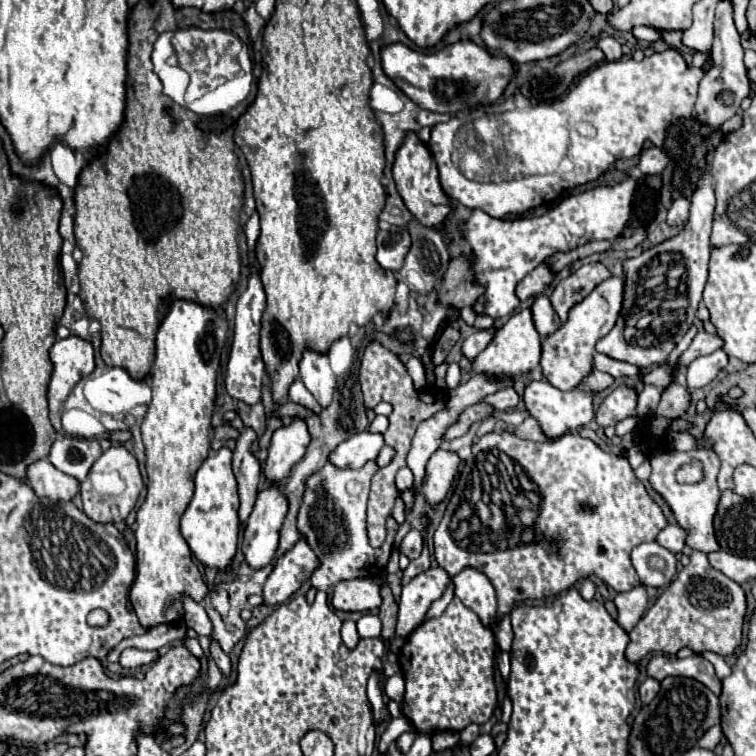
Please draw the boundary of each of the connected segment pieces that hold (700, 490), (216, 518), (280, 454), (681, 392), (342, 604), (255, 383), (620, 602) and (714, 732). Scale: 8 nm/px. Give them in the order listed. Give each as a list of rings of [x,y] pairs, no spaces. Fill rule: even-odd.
[[[662,445],[662,451],[656,451],[656,455],[650,457],[650,463],[652,463],[652,475],[650,475],[650,485],[664,497],[664,501],[672,507],[674,515],[676,515],[676,521],[680,527],[684,527],[688,531],[688,537],[686,537],[686,545],[696,549],[696,551],[702,551],[702,553],[712,553],[712,551],[718,551],[720,545],[716,541],[716,535],[714,535],[714,513],[716,513],[716,507],[718,507],[718,499],[720,499],[720,489],[716,485],[716,475],[718,475],[718,469],[720,469],[720,459],[716,453],[708,453],[708,451],[690,451],[690,453],[680,453],[680,451],[674,451],[666,445]],[[698,459],[704,467],[704,479],[700,483],[678,483],[676,481],[676,471]]]
[[[222,447],[220,451],[212,453],[198,469],[194,483],[196,483],[194,499],[190,501],[180,523],[182,535],[188,541],[194,557],[202,565],[210,569],[228,571],[236,555],[238,533],[240,533],[238,491],[236,491],[236,479],[232,475],[232,451],[228,447]]]
[[[292,417],[288,425],[276,429],[272,435],[264,469],[266,481],[280,483],[282,477],[286,477],[290,469],[302,459],[308,443],[310,443],[310,431],[302,417]]]
[[[674,381],[674,383],[670,383],[662,391],[662,401],[660,401],[656,413],[664,415],[668,419],[676,419],[676,417],[680,417],[680,415],[686,413],[688,405],[690,405],[690,393],[688,393],[688,389],[682,387],[682,385],[678,385]]]
[[[370,579],[340,581],[332,593],[332,605],[338,611],[372,611],[382,605],[380,587]]]
[[[258,273],[248,277],[248,287],[246,291],[240,295],[238,303],[236,303],[236,327],[234,327],[234,337],[232,337],[232,349],[230,349],[230,359],[226,365],[226,391],[230,397],[244,401],[244,403],[258,403],[260,399],[260,387],[262,387],[262,377],[264,377],[264,361],[260,355],[260,347],[258,347],[258,333],[260,333],[260,317],[264,313],[266,307],[266,295],[260,283]]]
[[[638,585],[626,593],[618,593],[614,599],[616,607],[618,607],[618,625],[624,627],[626,631],[630,631],[638,619],[642,617],[646,605],[648,605],[648,595],[644,585]]]
[[[714,725],[714,727],[710,727],[710,729],[702,735],[702,739],[698,741],[698,745],[704,747],[704,749],[714,749],[714,747],[720,743],[722,735],[724,735],[724,733],[722,733],[720,725]]]

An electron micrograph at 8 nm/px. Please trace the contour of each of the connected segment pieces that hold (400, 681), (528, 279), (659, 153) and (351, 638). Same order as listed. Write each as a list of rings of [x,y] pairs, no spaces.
[[[400,671],[394,673],[394,675],[386,681],[384,693],[386,693],[390,699],[394,699],[396,703],[400,703],[400,701],[404,699],[404,675],[402,675]]]
[[[540,263],[532,273],[528,273],[516,287],[516,297],[520,301],[526,301],[530,297],[540,295],[550,283],[554,281],[554,273],[546,263]]]
[[[652,147],[640,155],[640,171],[644,175],[658,175],[668,163],[668,155],[664,155],[662,147]]]
[[[344,621],[342,623],[342,641],[348,649],[354,649],[358,643],[358,633],[356,633],[356,623],[354,621]]]

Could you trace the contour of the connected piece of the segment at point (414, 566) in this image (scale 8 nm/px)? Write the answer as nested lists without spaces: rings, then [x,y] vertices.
[[[424,543],[424,551],[420,553],[418,559],[410,561],[410,565],[404,569],[404,577],[402,577],[402,585],[406,585],[412,577],[416,577],[418,573],[426,571],[430,567],[430,551],[428,551],[428,545]]]

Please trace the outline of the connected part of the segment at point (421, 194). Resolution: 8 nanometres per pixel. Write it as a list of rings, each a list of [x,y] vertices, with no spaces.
[[[416,133],[406,135],[402,147],[396,153],[396,161],[394,161],[392,171],[394,171],[396,189],[398,189],[400,197],[404,199],[404,205],[408,207],[408,211],[414,215],[414,219],[418,223],[424,223],[426,227],[442,231],[442,225],[446,223],[448,215],[452,213],[452,203],[450,203],[450,197],[444,195],[444,189],[440,187],[438,167],[432,159],[428,147],[416,137]]]

